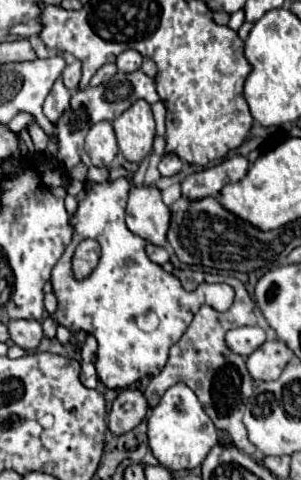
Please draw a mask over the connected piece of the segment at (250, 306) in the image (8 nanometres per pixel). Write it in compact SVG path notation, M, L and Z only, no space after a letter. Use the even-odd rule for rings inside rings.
M180 270L178 280L182 282L184 290L196 290L198 284L202 282L226 282L234 288L236 296L234 296L234 304L226 310L226 312L216 312L210 306L202 306L194 320L190 322L190 326L186 328L186 332L182 334L182 338L170 348L168 352L168 362L162 368L160 374L152 376L152 380L148 382L144 394L146 400L150 404L150 408L154 408L158 404L158 398L162 398L162 394L174 384L174 382L186 382L198 396L204 412L210 416L210 420L214 422L214 426L218 430L226 430L234 444L250 454L256 456L256 446L246 438L246 426L242 424L242 410L244 410L244 402L242 402L242 394L252 394L252 378L250 374L246 374L246 362L242 356L230 352L230 348L224 344L224 334L232 328L244 326L244 324L256 324L256 316L254 316L254 302L250 300L246 288L242 286L240 280L236 280L234 276L222 276L222 274L206 274L206 272L192 272L192 270Z

